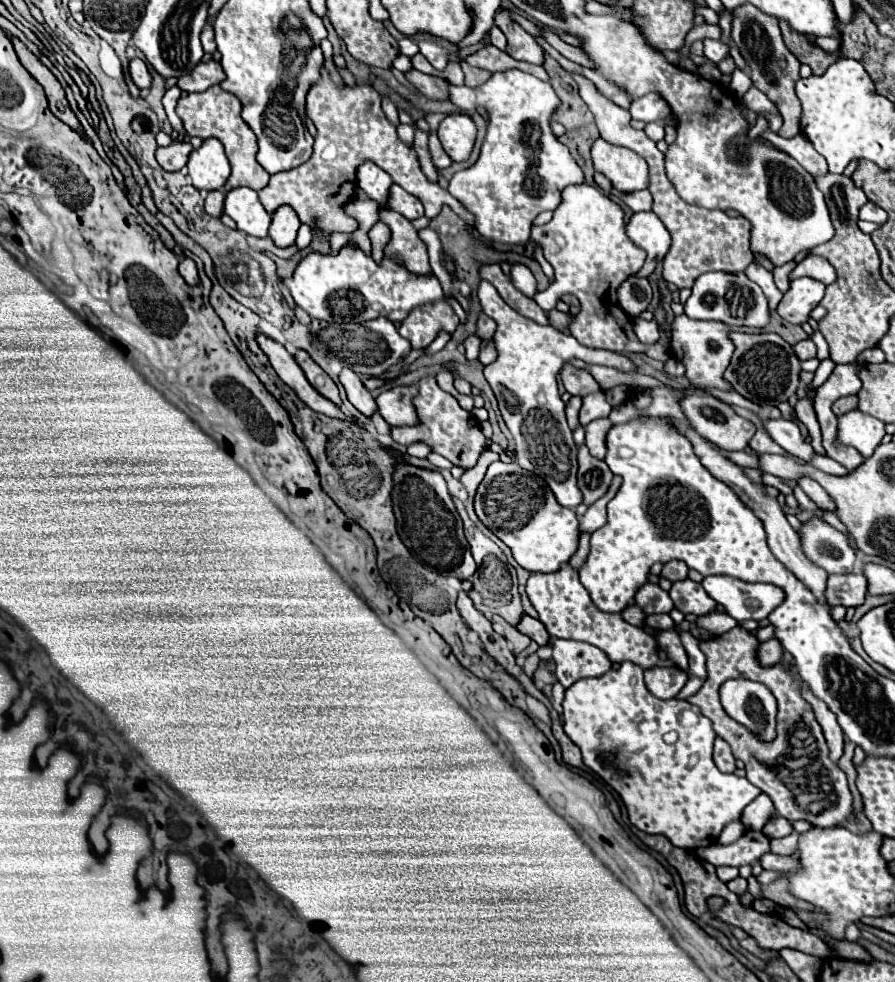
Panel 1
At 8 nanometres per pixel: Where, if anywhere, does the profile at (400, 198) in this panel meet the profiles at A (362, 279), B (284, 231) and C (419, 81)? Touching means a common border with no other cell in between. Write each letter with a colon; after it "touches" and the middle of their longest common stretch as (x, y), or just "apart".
A: apart
B: apart
C: apart

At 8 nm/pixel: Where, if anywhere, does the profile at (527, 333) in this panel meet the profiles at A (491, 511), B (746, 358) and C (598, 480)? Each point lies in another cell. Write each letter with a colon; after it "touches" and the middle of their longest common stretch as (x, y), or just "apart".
A: touches (537, 475)
B: apart
C: touches (577, 471)

